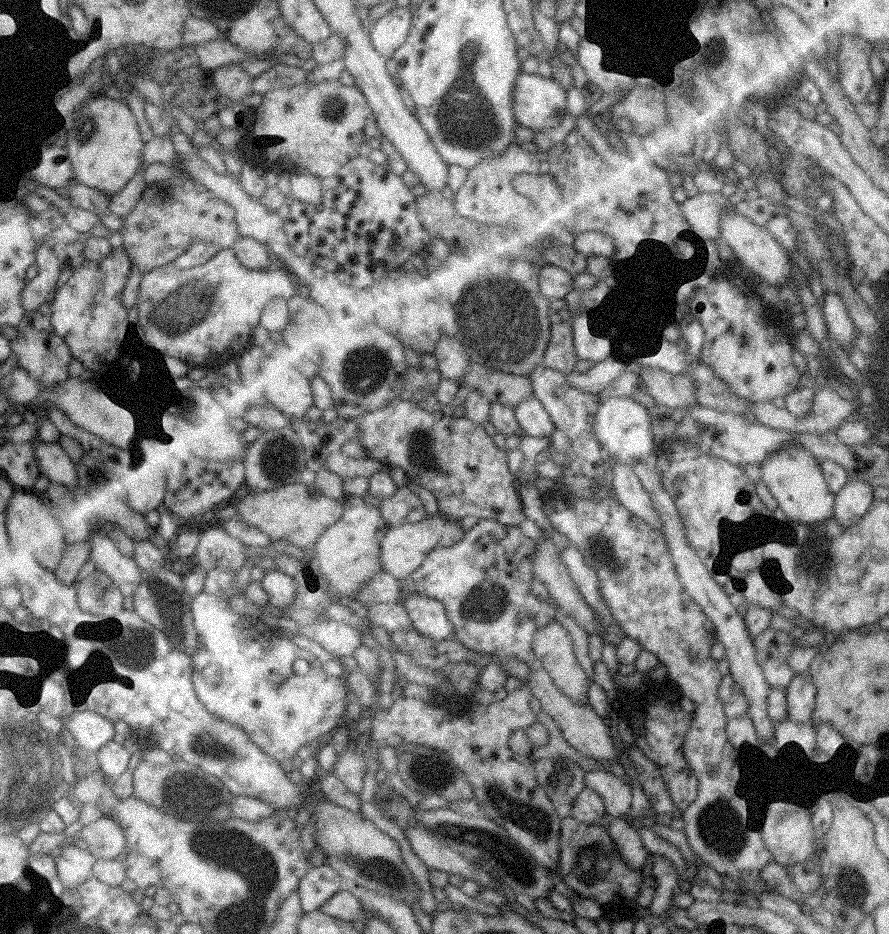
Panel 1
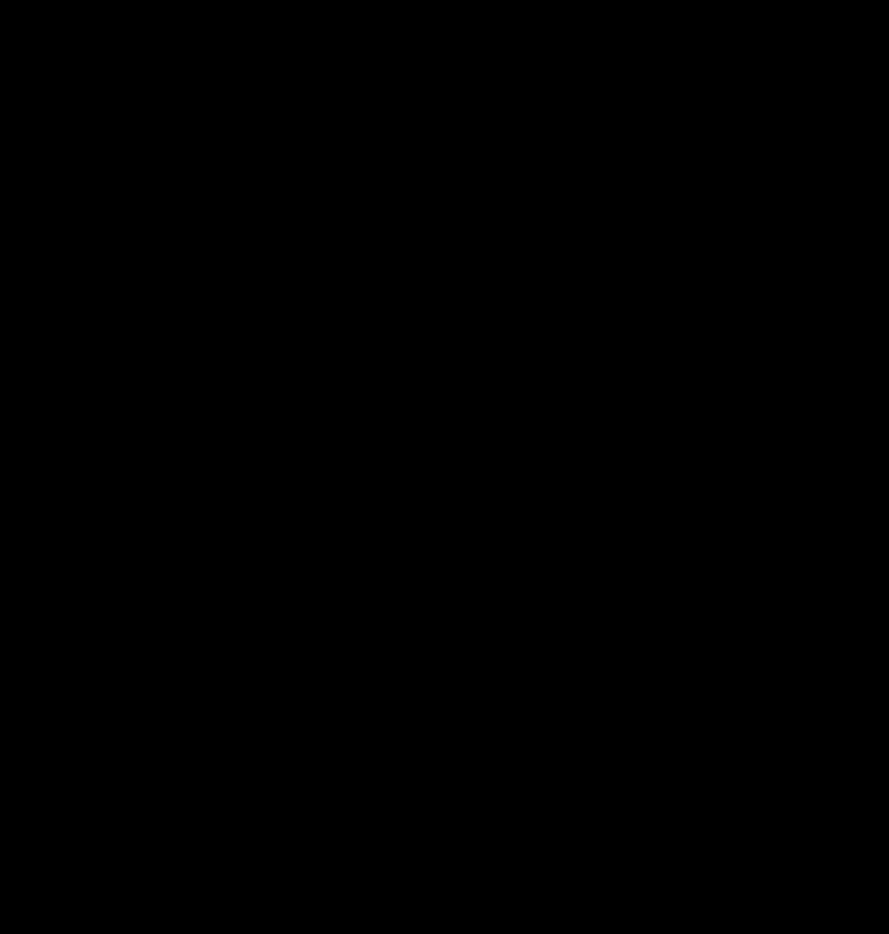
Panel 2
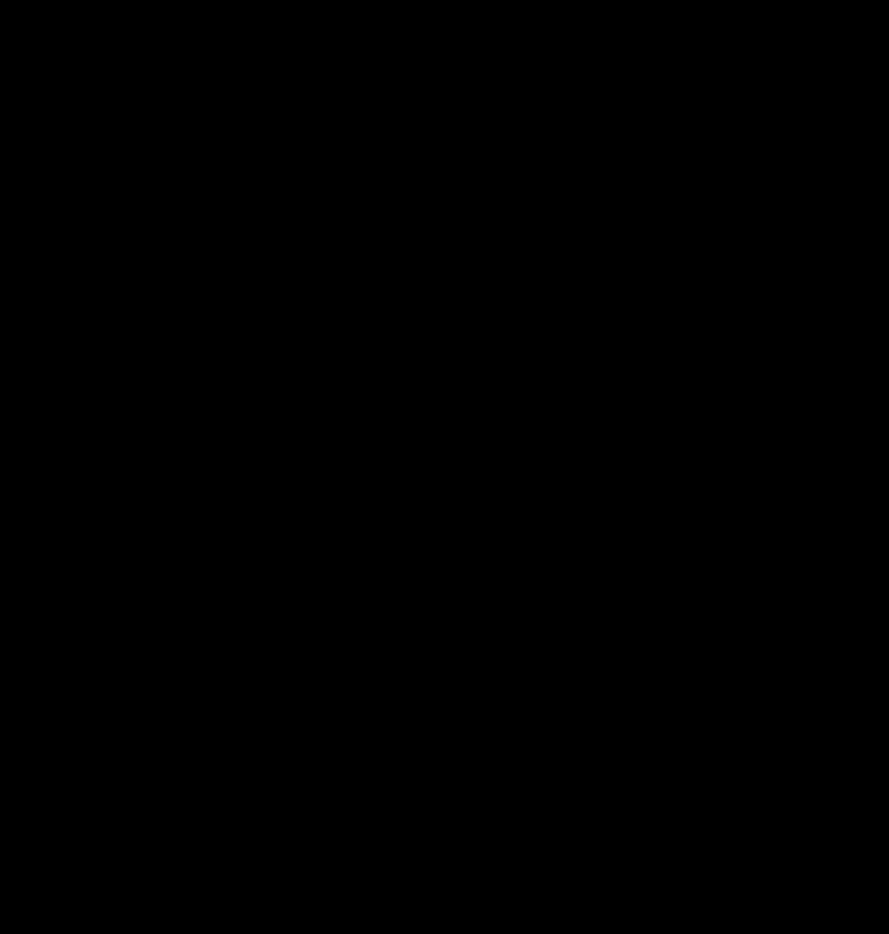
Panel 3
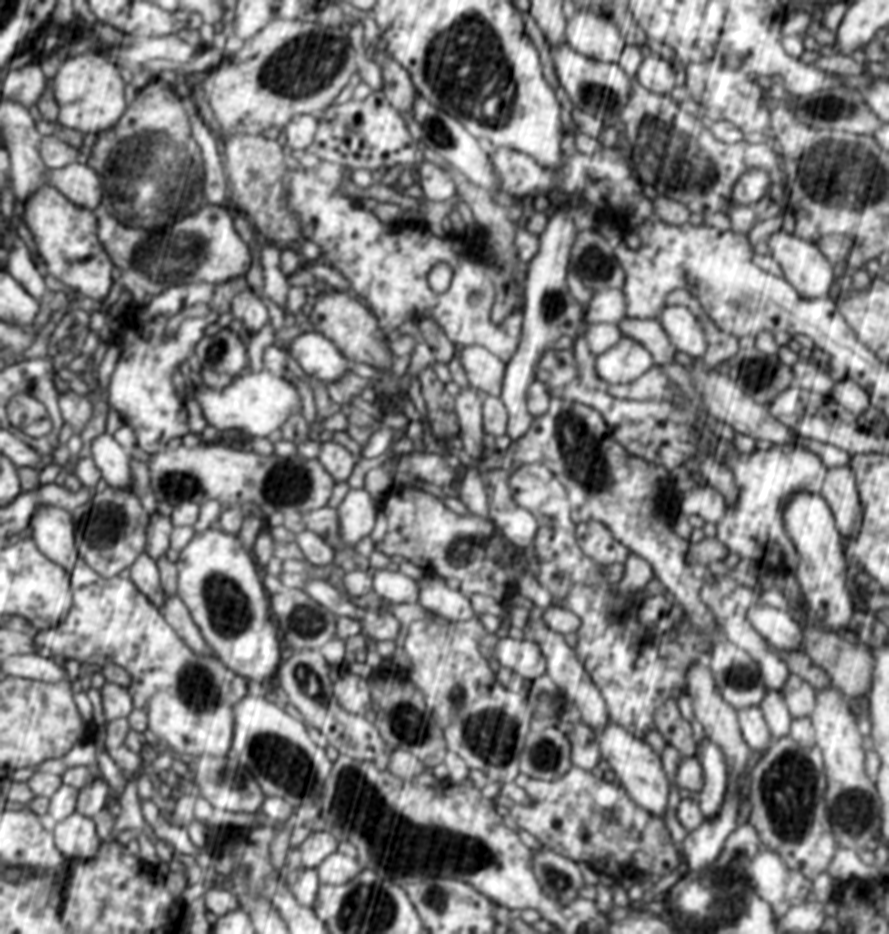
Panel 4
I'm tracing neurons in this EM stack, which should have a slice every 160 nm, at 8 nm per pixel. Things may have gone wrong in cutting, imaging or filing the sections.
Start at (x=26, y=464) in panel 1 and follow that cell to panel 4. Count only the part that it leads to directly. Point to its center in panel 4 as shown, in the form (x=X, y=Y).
(x=36, y=377)

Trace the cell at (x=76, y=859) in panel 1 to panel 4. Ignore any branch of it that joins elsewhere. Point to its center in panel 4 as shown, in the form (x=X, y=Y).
(x=78, y=837)

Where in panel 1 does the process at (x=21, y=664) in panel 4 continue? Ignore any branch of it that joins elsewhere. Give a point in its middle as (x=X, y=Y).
(x=91, y=732)

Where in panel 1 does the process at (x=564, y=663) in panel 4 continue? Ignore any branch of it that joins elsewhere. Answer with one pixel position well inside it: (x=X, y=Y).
(x=551, y=644)

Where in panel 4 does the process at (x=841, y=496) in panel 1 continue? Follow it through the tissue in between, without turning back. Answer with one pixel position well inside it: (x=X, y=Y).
(x=840, y=491)

